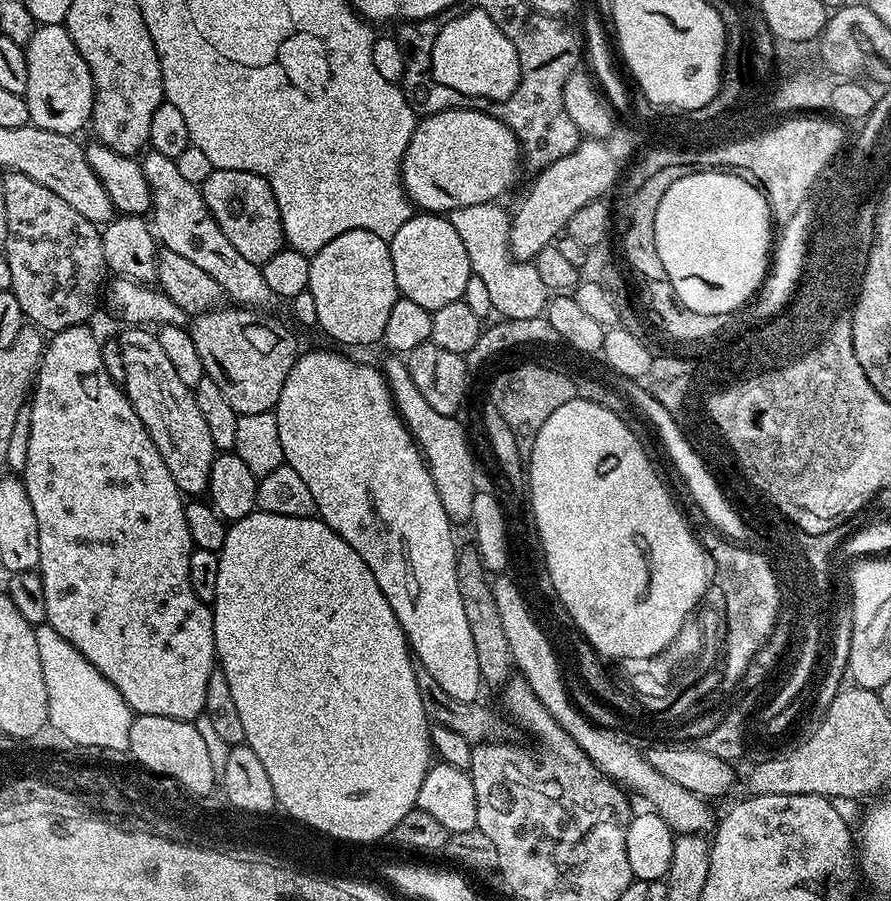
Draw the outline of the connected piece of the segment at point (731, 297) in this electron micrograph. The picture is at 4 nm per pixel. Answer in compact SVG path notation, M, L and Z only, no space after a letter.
M711 170L712 172L689 171L687 176L678 178L670 190L662 198L658 206L658 214L654 214L654 243L658 245L658 254L662 257L662 266L666 266L667 280L673 284L674 292L682 305L696 311L700 315L718 315L732 312L732 305L740 304L740 300L749 303L760 291L765 276L769 273L770 253L774 248L774 221L769 199L751 179L743 180L743 175L732 170Z

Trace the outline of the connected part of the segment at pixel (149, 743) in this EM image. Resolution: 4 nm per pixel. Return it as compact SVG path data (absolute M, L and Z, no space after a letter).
M146 714L136 716L130 726L130 742L127 751L132 752L132 756L141 769L155 773L159 777L169 777L176 783L183 782L189 788L195 789L199 798L206 798L212 792L212 787L217 787L218 777L214 774L214 766L210 766L210 753L206 750L206 741L202 739L202 734L198 734L195 723L190 720L179 720L178 718L162 718L158 714Z

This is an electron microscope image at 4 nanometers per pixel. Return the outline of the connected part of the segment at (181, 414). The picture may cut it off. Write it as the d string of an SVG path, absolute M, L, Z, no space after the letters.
M128 326L118 336L122 350L122 366L126 369L126 378L122 385L128 401L134 406L138 418L142 418L142 426L150 434L154 446L158 446L158 454L162 454L162 462L166 462L166 470L170 470L170 478L178 486L178 490L188 498L200 498L208 491L210 482L210 466L216 461L218 450L214 446L214 438L210 438L210 429L206 427L206 418L202 418L202 410L198 410L198 402L193 389L178 378L168 355L162 351L162 342L158 342L156 332L144 326Z

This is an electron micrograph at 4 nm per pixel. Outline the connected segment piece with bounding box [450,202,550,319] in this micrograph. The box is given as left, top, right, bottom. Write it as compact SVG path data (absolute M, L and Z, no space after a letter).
M493 202L456 208L450 213L450 219L454 230L458 230L458 238L462 238L462 246L466 246L472 275L482 278L493 309L507 319L534 319L547 309L550 289L544 285L542 278L538 278L535 263L514 260L509 255L510 216L498 207L500 206Z

